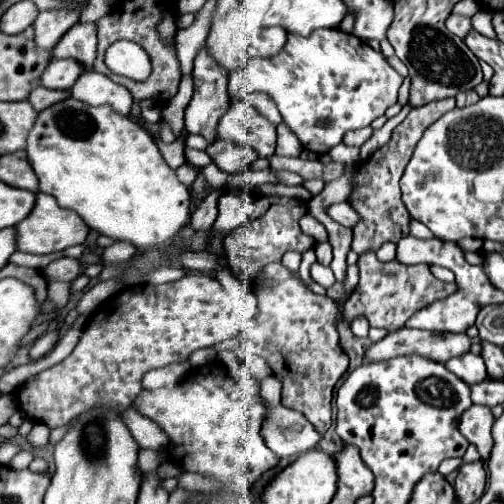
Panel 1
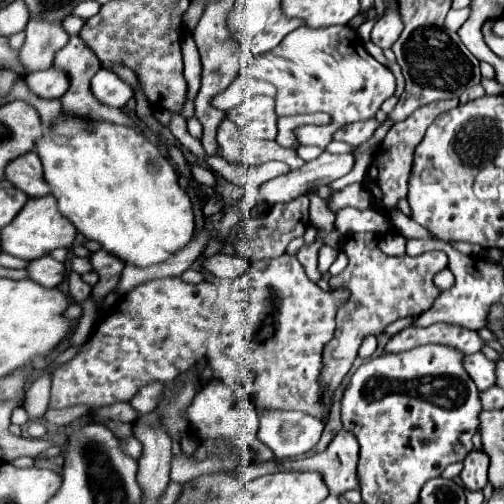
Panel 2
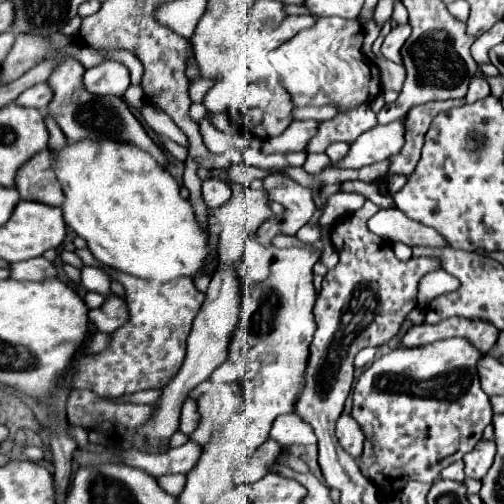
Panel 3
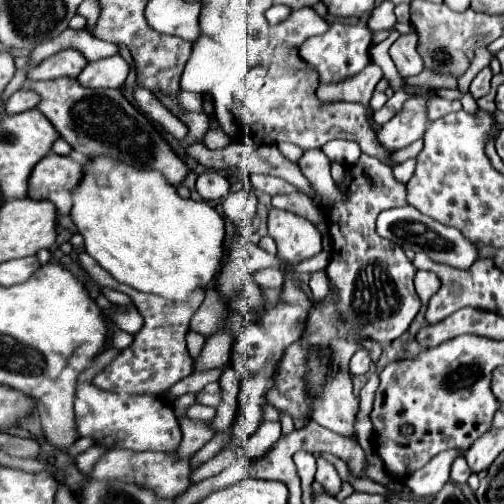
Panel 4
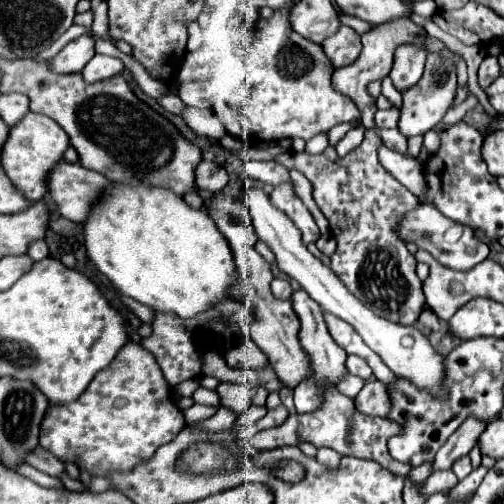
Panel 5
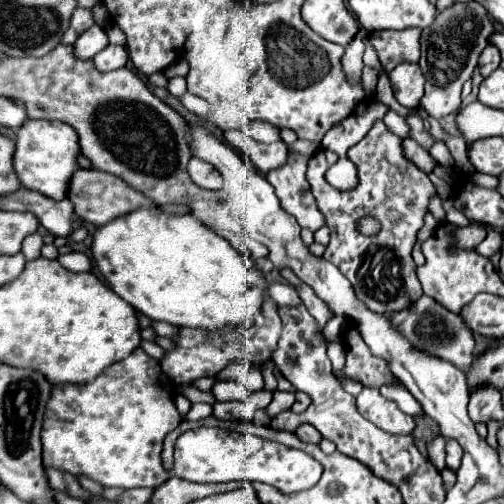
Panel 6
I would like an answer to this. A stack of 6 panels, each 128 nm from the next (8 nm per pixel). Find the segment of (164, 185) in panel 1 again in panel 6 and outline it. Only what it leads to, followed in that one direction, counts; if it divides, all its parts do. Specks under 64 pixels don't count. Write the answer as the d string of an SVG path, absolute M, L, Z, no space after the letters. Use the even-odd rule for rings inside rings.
M140 208L130 216L100 226L94 234L92 256L110 288L150 320L202 330L220 330L224 326L238 328L248 322L262 324L262 302L266 294L264 272L256 262L250 262L244 254L234 250L228 240L204 228L190 214L170 216L160 208Z

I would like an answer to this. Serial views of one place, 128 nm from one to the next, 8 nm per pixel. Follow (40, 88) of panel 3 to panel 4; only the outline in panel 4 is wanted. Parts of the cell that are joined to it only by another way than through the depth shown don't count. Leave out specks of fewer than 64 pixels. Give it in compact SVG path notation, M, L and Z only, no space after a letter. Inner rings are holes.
M18 90L18 92L14 92L8 100L6 100L6 114L20 114L20 112L24 112L24 110L32 110L32 108L36 108L36 104L38 104L38 96L36 96L36 92L32 92L32 90Z

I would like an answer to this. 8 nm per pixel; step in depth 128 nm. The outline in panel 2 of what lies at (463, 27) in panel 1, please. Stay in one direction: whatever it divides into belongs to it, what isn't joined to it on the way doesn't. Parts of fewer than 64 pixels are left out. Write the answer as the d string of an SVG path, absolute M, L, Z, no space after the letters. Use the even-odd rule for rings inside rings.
M462 8L462 10L450 10L446 16L446 26L450 30L458 30L470 16L470 8Z

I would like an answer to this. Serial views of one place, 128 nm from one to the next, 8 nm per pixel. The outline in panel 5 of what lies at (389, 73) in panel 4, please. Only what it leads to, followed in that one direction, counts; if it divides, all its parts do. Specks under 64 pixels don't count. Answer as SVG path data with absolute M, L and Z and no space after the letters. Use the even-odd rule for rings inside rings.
M428 52L424 76L418 80L418 84L416 84L416 88L412 88L412 92L404 92L404 104L400 110L398 130L406 138L428 132L452 108L454 98L456 98L456 88L458 88L458 84L456 84L456 60L454 58L442 58L438 52Z

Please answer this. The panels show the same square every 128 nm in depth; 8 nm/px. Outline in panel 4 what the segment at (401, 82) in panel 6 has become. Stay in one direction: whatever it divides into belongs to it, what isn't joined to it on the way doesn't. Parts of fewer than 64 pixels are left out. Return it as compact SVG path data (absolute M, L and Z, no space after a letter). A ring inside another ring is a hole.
M406 34L400 36L392 46L390 46L390 56L400 72L402 78L418 76L424 70L424 60L416 50L418 46L418 36L416 34Z

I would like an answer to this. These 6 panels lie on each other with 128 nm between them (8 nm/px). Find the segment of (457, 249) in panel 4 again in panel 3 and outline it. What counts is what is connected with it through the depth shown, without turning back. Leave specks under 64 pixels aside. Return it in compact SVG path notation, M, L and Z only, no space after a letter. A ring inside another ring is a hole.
M398 208L380 210L368 220L368 228L388 240L388 242L404 242L406 246L430 246L430 248L446 248L446 238L436 230L420 224L418 220L408 218Z

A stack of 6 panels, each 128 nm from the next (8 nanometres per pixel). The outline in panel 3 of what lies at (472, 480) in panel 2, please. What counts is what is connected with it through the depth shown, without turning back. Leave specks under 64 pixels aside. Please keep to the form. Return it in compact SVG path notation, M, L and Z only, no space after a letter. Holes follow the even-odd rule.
M480 440L476 444L476 448L464 456L466 476L468 478L482 478L488 472L488 468L492 466L494 454L496 454L494 440Z

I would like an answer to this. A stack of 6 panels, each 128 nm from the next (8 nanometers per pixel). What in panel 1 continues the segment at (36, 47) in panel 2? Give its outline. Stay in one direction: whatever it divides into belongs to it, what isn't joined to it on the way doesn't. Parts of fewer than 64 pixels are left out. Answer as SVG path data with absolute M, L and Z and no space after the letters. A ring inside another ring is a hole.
M48 10L40 12L32 24L38 48L52 52L60 38L78 22L80 10Z

